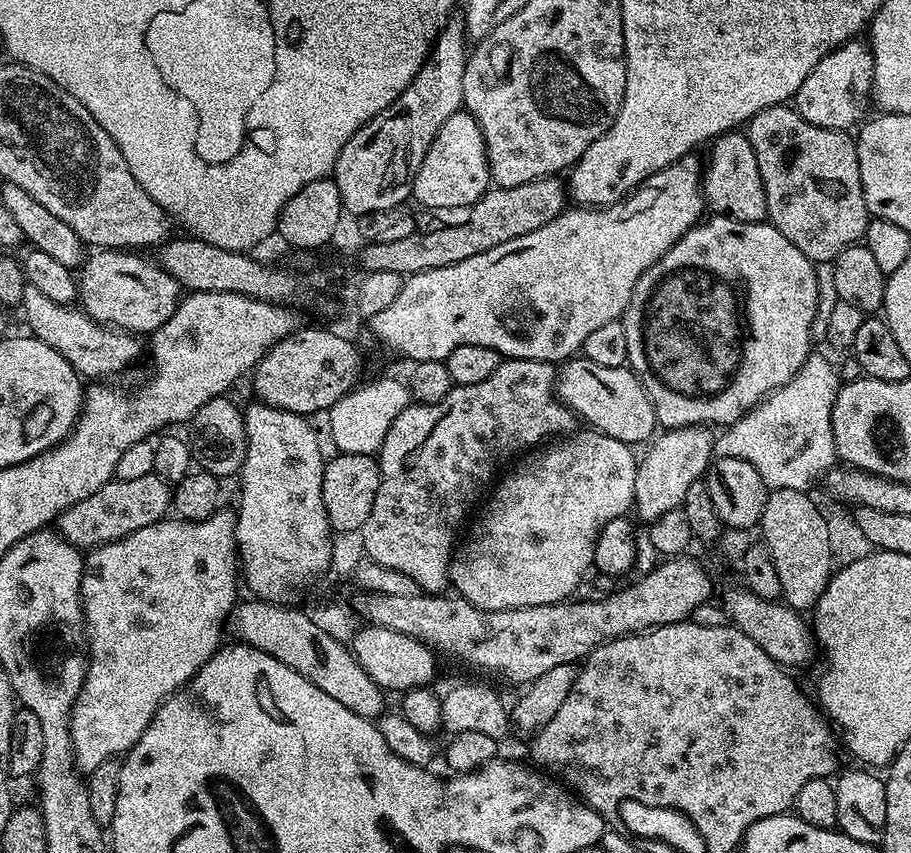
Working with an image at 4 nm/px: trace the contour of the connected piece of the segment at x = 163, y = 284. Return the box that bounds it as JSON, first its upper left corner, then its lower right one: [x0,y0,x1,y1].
[78,248,182,334]

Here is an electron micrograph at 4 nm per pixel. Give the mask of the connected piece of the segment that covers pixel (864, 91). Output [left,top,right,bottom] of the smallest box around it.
[794,38,873,129]

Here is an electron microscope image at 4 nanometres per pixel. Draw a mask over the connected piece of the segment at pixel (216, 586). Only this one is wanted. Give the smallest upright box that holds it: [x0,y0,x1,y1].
[68,510,238,773]

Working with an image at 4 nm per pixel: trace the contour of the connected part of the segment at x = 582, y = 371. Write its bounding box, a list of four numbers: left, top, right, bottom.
[556,358,657,445]

